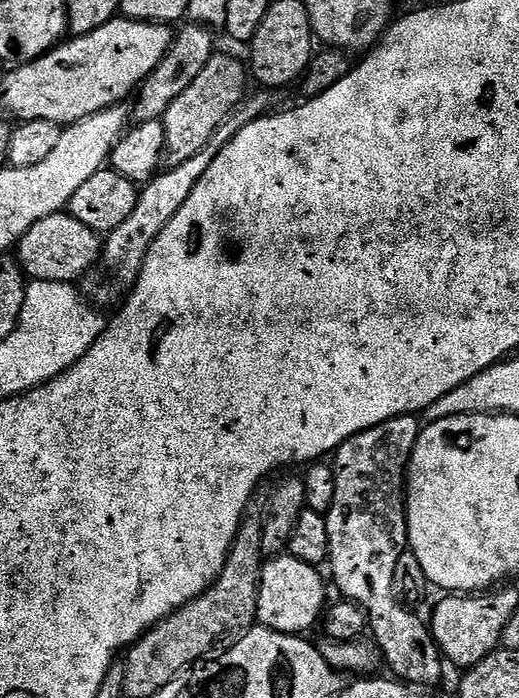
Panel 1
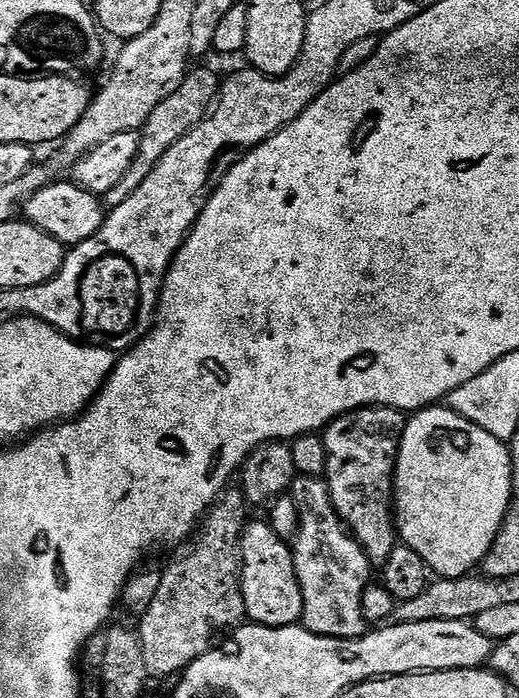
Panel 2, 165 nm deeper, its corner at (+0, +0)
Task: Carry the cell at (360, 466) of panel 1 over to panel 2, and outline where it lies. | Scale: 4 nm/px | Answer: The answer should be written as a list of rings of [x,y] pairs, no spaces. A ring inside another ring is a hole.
[[[374,404],[339,416],[322,432],[328,455],[324,476],[334,510],[338,510],[373,566],[387,564],[398,543],[398,521],[394,515],[396,457],[400,454],[405,423],[405,413],[400,409]]]

